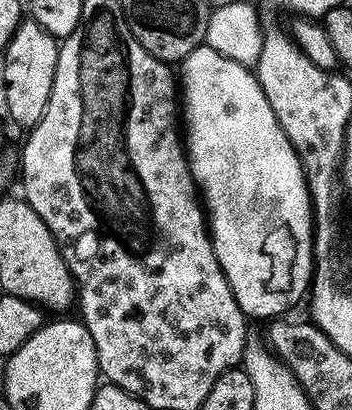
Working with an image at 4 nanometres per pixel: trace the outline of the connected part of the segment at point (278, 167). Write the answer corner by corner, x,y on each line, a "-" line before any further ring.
201,44
194,52
190,52
182,63
184,82
182,78
182,126
186,131
186,153
192,167
192,176
196,180
203,205
206,207
206,222
210,227
212,247
216,253
218,264
234,292
234,300
238,300
238,308
249,319
271,319
273,316
284,316
288,309
309,293
312,285
314,259
312,256
312,198
308,194
308,180
304,176
304,165
296,154
296,149
290,144
286,132
278,124
274,116
274,108
270,108
270,100
262,92
260,83
256,81
255,73
249,67
238,64
218,52
214,52
207,44

